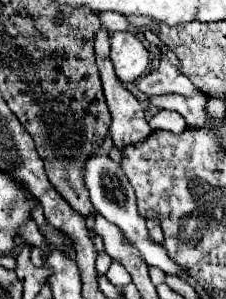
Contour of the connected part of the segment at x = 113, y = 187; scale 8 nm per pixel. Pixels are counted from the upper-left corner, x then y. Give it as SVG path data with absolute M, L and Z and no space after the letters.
M91 155L85 165L83 165L83 181L85 181L85 187L89 191L89 197L91 197L91 203L95 207L97 213L101 213L107 221L115 223L117 227L121 227L123 235L127 241L131 241L131 245L135 245L139 249L139 253L143 255L143 259L153 265L153 267L159 267L161 271L169 273L169 275L177 275L181 279L189 277L185 269L177 267L177 263L173 263L169 257L167 257L167 251L163 245L157 245L151 241L147 229L145 229L145 219L137 213L137 205L135 205L135 193L133 193L133 187L131 183L127 181L123 169L109 157L109 155Z

